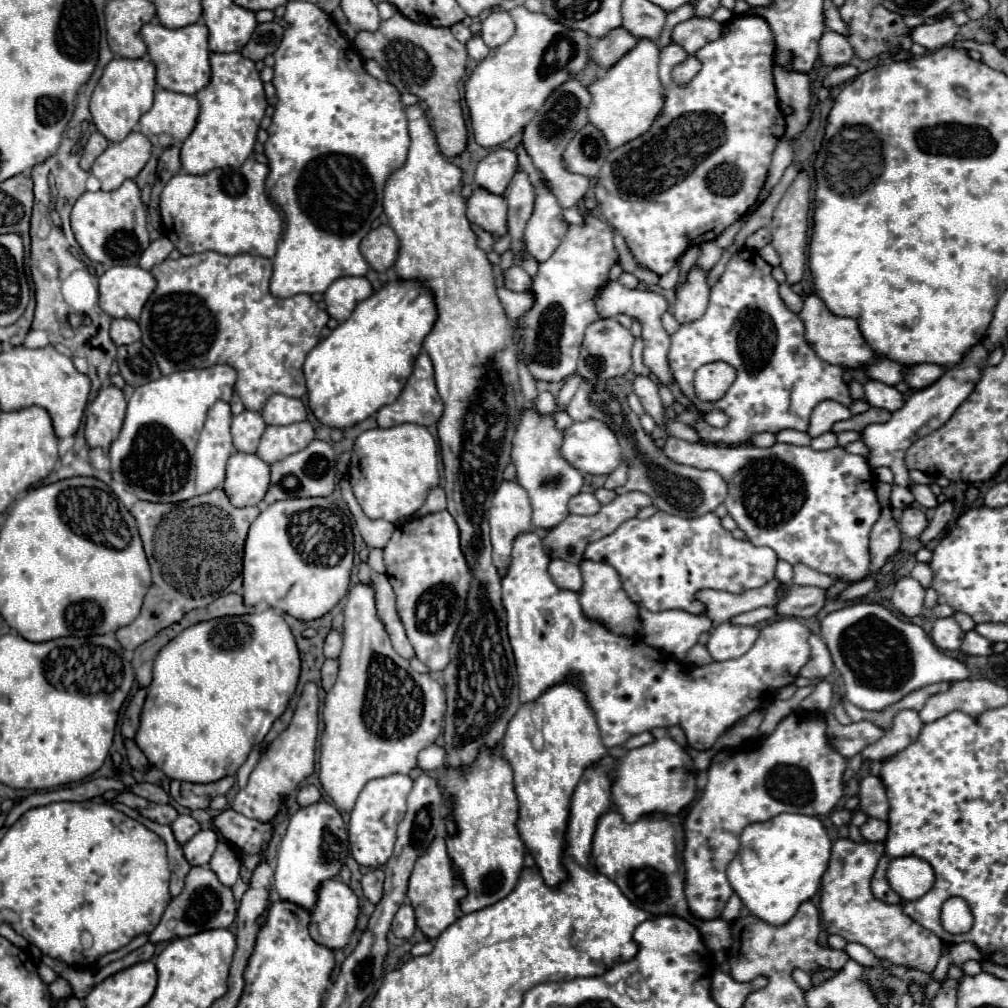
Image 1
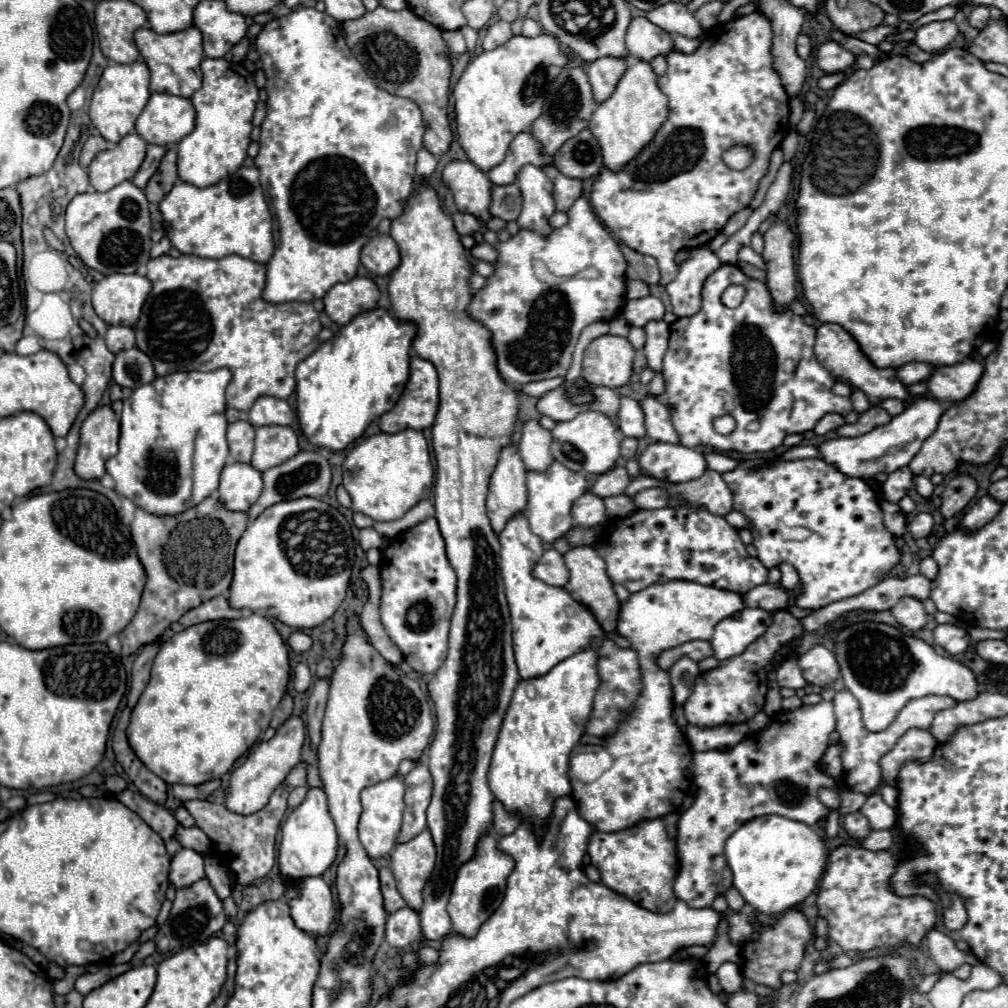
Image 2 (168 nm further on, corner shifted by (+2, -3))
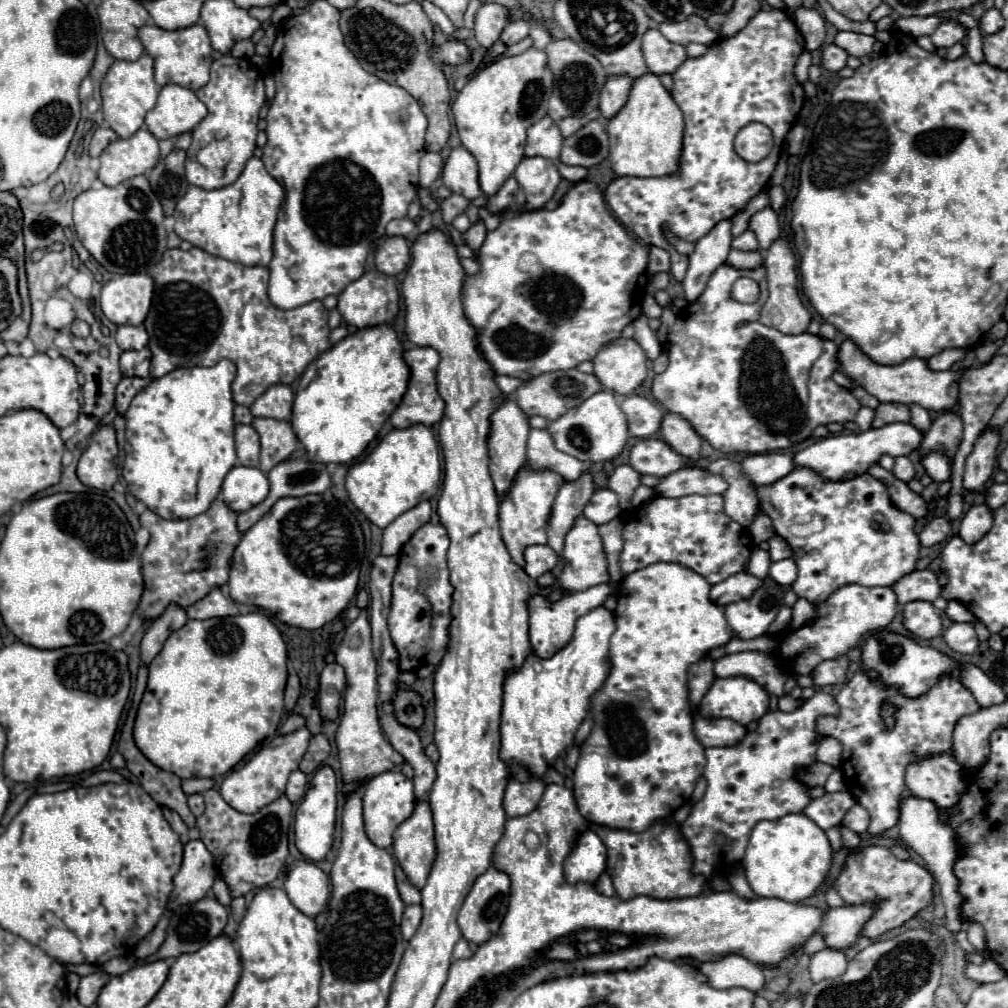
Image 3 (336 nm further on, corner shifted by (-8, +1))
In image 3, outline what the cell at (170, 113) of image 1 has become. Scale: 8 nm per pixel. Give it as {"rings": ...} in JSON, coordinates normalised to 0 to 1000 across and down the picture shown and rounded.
{"rings":[[[166,83],[158,91],[156,105],[144,115],[144,123],[156,139],[162,139],[189,131],[203,115],[205,107],[191,89]]]}

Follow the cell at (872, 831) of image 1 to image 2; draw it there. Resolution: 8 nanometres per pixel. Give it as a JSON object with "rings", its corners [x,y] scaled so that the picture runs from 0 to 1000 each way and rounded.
{"rings":[[[846,806],[846,808],[840,808],[838,813],[836,813],[836,821],[840,823],[842,829],[846,831],[860,831],[864,827],[864,819],[862,819],[862,813],[858,813],[858,810],[854,810],[854,806]]]}

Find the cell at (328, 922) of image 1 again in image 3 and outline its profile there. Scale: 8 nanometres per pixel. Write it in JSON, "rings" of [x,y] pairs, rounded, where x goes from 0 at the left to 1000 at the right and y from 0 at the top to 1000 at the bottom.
{"rings":[[[295,853],[283,871],[283,885],[295,903],[313,911],[326,899],[328,875],[314,857]]]}

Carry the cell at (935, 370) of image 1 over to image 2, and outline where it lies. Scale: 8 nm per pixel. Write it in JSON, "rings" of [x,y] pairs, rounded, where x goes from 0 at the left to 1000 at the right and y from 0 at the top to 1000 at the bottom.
{"rings":[[[959,355],[953,361],[932,363],[920,377],[922,389],[932,399],[951,401],[963,393],[975,373],[975,361]]]}

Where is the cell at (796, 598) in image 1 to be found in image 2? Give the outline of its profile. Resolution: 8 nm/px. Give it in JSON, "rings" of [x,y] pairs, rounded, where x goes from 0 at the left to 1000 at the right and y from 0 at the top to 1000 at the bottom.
{"rings":[[[755,579],[735,589],[737,599],[743,603],[757,603],[761,607],[777,605],[783,599],[783,589],[775,579]]]}

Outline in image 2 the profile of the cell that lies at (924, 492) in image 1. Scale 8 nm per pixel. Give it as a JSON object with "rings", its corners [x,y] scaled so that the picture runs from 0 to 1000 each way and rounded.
{"rings":[[[908,395],[896,411],[886,413],[882,421],[870,423],[870,425],[866,425],[866,429],[860,429],[850,435],[818,437],[816,440],[813,440],[813,444],[814,444],[813,454],[816,454],[820,460],[826,460],[834,470],[850,472],[856,476],[866,474],[872,468],[884,470],[890,464],[896,464],[904,458],[904,454],[912,448],[918,435],[922,435],[928,429],[934,411],[936,411],[936,405],[932,403],[930,397]]]}

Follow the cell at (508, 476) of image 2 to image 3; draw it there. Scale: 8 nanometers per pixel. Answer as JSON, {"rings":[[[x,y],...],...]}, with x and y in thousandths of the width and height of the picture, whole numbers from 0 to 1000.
{"rings":[[[501,397],[495,407],[489,409],[487,413],[487,431],[485,431],[485,468],[487,474],[491,478],[491,486],[493,492],[499,496],[505,486],[507,486],[507,478],[511,476],[513,468],[521,462],[521,448],[523,448],[523,433],[525,433],[525,415],[521,413],[521,409],[511,401],[511,397]]]}

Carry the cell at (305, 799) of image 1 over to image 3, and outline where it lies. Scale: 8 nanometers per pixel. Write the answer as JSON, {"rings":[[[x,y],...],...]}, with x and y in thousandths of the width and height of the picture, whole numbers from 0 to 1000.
{"rings":[[[293,764],[293,766],[289,766],[289,770],[287,770],[287,776],[285,776],[285,784],[283,784],[283,788],[285,788],[285,792],[289,794],[289,796],[297,796],[301,790],[303,790],[303,786],[305,786],[305,770],[301,768],[301,766],[297,766],[297,764]]]}

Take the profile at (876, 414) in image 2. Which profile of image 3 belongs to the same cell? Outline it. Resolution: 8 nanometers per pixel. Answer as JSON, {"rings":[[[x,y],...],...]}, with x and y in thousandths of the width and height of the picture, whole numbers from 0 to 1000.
{"rings":[[[872,401],[868,407],[866,425],[874,425],[884,419],[902,419],[902,405],[898,401]]]}

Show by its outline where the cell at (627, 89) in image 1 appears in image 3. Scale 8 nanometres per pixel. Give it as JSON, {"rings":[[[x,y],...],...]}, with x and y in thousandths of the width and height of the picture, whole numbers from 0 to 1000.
{"rings":[[[642,71],[630,77],[620,105],[606,119],[602,119],[600,125],[604,131],[604,159],[612,175],[642,177],[642,175],[662,175],[672,171],[672,159],[676,153],[676,137],[678,137],[678,113],[676,107],[666,97],[666,93],[658,87],[654,75]]]}

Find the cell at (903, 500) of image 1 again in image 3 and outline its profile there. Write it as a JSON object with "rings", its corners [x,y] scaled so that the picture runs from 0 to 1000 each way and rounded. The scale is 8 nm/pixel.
{"rings":[[[894,452],[894,454],[888,456],[886,470],[888,470],[888,474],[892,474],[892,476],[896,476],[896,478],[902,480],[902,478],[908,474],[908,464],[906,464],[906,460],[904,460],[902,454]]]}

